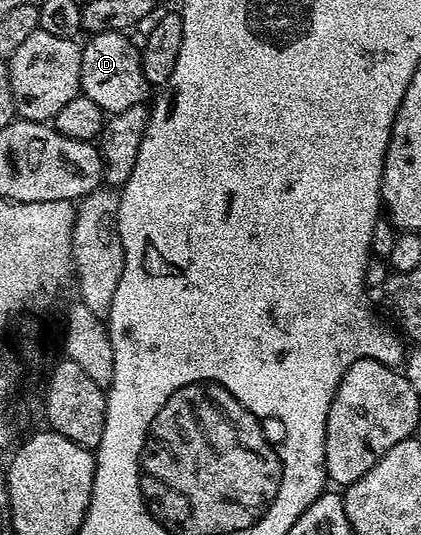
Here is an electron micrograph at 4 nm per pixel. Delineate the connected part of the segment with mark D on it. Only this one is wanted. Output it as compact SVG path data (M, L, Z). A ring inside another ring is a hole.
M98 32L83 46L80 93L92 99L108 115L144 103L151 91L151 85L145 80L143 67L140 66L140 51L128 38L126 33Z

